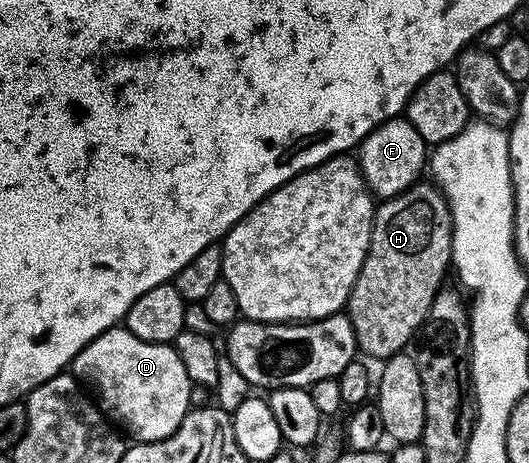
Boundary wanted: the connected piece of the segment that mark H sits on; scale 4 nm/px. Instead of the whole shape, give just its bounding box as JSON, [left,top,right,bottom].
[347,185,453,360]

